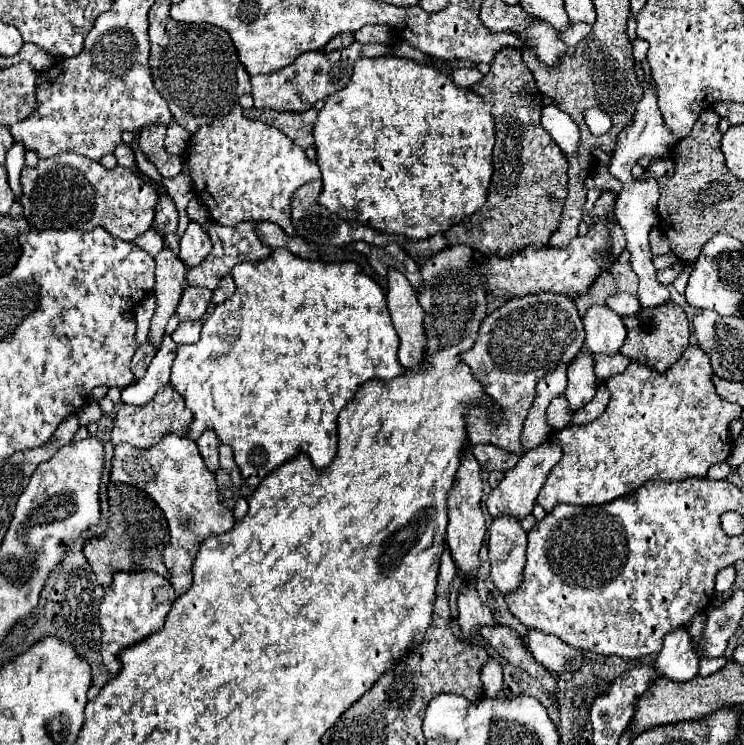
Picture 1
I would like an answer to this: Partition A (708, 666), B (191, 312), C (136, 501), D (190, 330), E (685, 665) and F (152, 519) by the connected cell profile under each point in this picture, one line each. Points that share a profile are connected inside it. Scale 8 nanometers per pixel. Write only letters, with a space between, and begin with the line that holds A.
A
B
C F
D
E

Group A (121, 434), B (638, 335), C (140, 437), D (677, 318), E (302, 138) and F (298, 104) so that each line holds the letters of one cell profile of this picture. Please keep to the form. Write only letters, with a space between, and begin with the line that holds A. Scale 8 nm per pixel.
A C
B D
E
F

